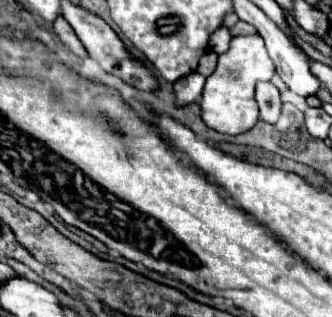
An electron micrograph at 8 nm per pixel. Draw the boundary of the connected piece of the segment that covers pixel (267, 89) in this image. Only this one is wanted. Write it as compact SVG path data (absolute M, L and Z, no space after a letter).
M258 82L256 84L256 102L260 106L260 120L276 122L280 116L282 100L280 92L272 82Z

